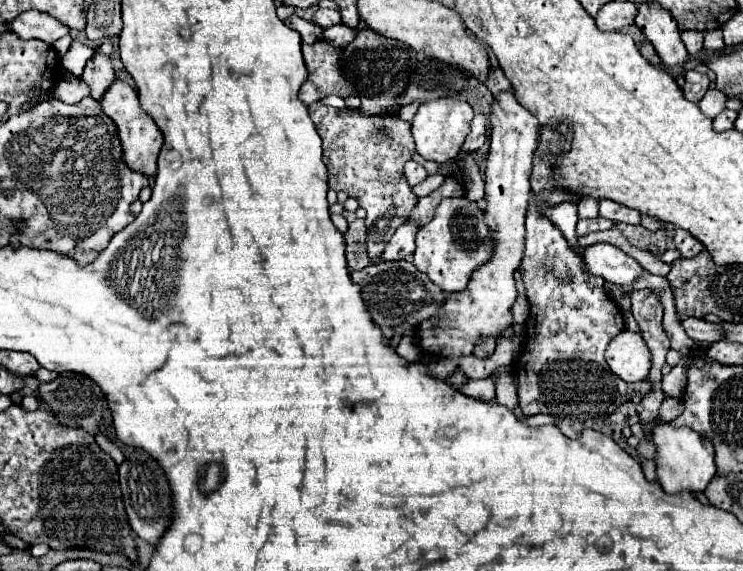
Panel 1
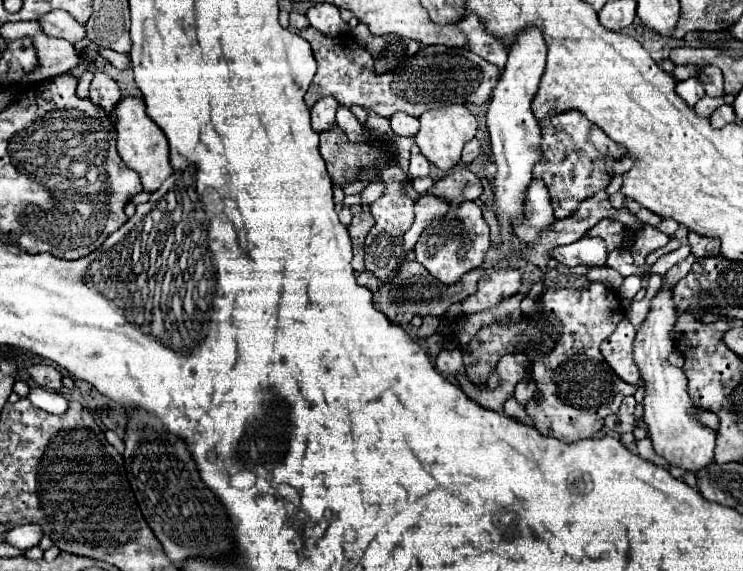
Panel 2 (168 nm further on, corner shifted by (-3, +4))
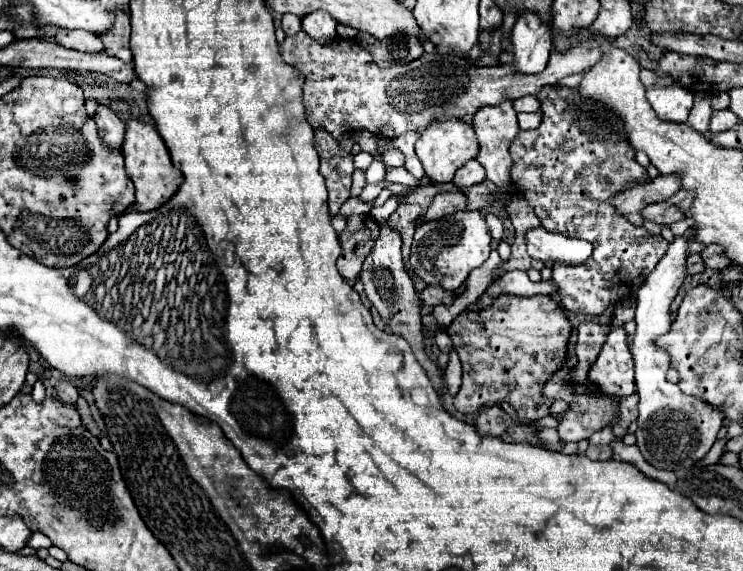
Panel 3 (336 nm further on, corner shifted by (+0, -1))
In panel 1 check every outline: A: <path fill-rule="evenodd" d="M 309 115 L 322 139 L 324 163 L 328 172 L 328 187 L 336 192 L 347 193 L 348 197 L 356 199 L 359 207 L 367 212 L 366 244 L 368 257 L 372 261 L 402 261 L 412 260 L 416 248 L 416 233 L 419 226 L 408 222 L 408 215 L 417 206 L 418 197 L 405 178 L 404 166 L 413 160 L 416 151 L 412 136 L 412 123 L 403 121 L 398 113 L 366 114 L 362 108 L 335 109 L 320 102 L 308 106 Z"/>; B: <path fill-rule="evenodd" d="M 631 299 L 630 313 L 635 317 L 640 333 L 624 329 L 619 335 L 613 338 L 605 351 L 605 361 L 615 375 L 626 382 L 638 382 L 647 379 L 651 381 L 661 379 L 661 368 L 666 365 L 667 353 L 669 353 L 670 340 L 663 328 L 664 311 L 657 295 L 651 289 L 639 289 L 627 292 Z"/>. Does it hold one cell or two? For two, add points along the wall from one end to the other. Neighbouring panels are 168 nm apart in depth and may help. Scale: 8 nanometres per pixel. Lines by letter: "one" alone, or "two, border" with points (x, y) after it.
A: two, border (407, 222), (401, 224), (385, 242), (377, 259)
B: two, border (640, 333), (651, 353), (651, 365), (647, 373), (648, 375)

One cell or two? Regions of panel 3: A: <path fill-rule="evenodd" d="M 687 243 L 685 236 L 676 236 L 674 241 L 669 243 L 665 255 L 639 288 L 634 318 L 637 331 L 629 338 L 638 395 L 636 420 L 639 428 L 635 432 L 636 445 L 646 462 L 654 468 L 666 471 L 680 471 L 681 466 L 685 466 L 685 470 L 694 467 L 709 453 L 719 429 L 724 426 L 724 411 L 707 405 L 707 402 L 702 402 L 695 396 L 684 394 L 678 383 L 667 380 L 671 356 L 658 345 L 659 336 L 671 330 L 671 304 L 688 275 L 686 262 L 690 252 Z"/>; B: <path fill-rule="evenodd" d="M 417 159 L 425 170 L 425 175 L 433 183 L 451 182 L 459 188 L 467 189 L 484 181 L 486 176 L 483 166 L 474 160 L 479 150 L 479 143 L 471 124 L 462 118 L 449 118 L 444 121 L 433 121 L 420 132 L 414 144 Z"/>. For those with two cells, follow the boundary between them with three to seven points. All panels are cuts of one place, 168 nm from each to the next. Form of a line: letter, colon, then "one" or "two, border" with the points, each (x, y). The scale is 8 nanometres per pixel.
A: one
B: two, border (473, 159), (468, 159), (456, 170), (453, 180)

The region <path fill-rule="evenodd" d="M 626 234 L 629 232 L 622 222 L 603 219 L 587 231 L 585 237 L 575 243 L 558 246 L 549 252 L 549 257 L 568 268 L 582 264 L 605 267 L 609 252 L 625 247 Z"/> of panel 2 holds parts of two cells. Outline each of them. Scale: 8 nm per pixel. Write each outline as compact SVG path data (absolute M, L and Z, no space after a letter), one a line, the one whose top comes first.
M607 218L594 225L590 231L586 232L585 236L600 237L605 241L607 251L611 252L625 247L626 244L623 243L624 239L626 239L626 234L629 235L629 232L622 222Z
M585 236L575 243L560 245L549 252L549 257L568 268L587 264L593 267L605 267L609 252L605 241L600 237Z

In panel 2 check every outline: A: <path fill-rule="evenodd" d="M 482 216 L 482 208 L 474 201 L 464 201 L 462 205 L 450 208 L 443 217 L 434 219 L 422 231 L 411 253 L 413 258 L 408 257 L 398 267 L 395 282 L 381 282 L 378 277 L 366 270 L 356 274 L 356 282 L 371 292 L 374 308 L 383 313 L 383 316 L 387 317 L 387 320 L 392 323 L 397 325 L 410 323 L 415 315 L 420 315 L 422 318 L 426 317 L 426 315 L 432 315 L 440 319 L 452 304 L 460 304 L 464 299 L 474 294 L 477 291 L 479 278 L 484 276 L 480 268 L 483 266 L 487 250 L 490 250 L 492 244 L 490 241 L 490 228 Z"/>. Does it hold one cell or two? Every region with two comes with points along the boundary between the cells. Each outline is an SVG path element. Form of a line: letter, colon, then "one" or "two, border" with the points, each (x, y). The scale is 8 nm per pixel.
A: two, border (413, 258), (445, 284), (455, 282), (473, 268), (477, 267), (479, 269)

